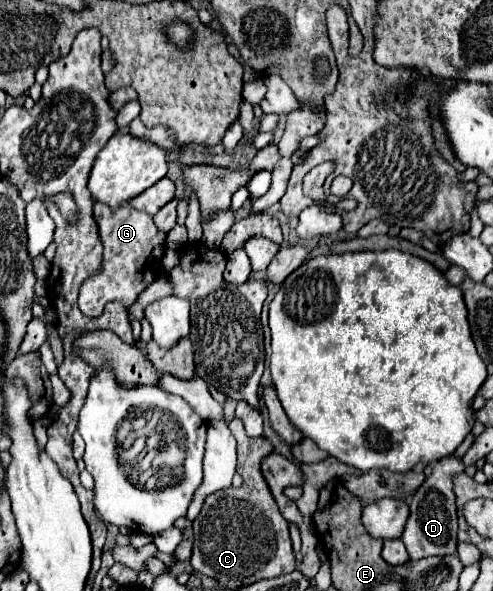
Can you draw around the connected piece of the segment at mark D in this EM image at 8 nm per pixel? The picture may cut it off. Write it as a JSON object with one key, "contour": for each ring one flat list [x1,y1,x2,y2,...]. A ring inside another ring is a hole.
{"contour":[[445,458,433,466,433,474,417,488,417,492,411,498,409,510,411,516,405,524,405,532,401,536,409,558,421,560,427,556,445,556,455,554,457,548,457,504,455,504,455,492,453,492,453,476,461,474,465,466,459,458]]}

